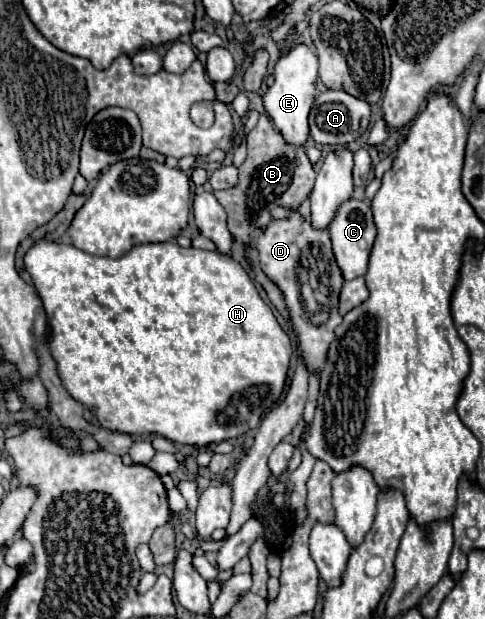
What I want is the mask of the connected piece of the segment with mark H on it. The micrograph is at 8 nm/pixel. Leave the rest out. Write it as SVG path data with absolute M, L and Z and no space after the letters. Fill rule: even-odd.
M42 238L34 246L30 246L30 250L24 256L24 264L28 274L32 276L34 290L38 292L46 312L46 326L48 326L46 346L52 358L56 360L58 376L68 394L76 402L84 404L98 418L102 428L124 434L158 434L176 444L208 446L208 444L218 444L222 440L238 438L244 432L258 428L260 416L264 416L264 412L280 398L286 384L286 372L290 366L292 340L280 328L280 324L272 314L272 308L260 298L256 286L234 258L224 256L216 250L208 252L198 248L182 248L176 242L138 244L120 258L100 258L84 250L78 250L72 244L58 244Z

